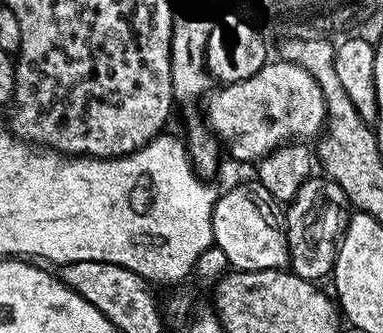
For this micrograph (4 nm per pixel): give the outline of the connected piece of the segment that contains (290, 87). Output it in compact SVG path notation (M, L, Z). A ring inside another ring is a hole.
M279 58L264 64L253 78L228 84L210 93L206 123L219 137L220 145L235 160L258 162L276 152L281 145L307 142L324 131L327 111L321 86L301 66Z

